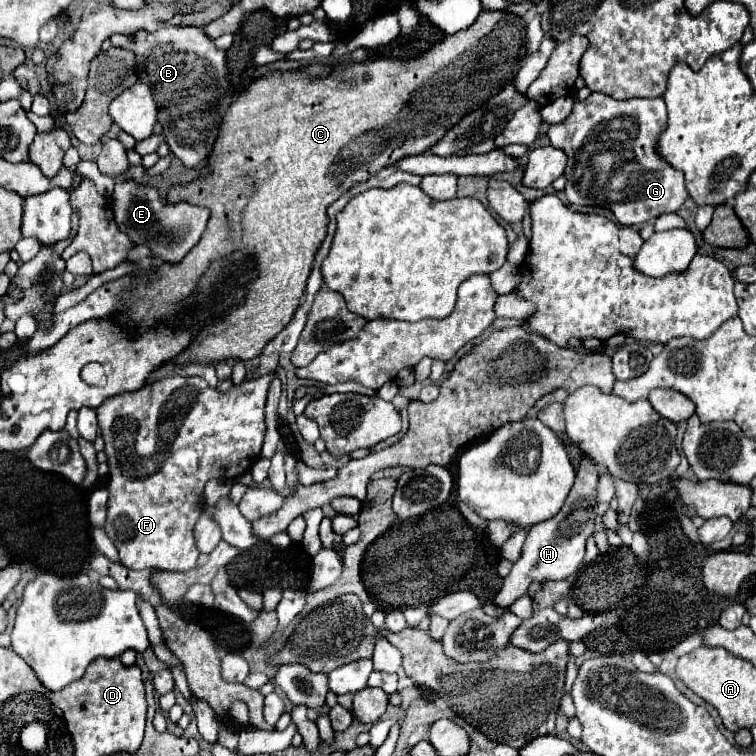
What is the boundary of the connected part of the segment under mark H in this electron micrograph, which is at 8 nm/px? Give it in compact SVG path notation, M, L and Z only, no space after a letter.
M584 457L578 463L576 481L574 481L560 513L554 519L538 523L528 531L526 543L522 547L522 557L514 563L510 575L504 579L504 587L494 597L496 605L510 607L518 597L522 597L528 591L528 585L532 581L568 579L570 575L574 575L580 569L584 551L586 551L586 541L588 541L588 537L592 537L594 525L596 525L596 513L594 513L594 507L598 505L596 487L598 487L596 463Z

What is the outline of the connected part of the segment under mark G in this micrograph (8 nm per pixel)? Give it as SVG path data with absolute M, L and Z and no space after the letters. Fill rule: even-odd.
M590 93L586 101L576 101L570 117L558 125L552 125L548 131L552 147L562 149L568 157L568 165L564 171L564 193L568 201L574 205L610 209L618 223L626 227L648 223L664 213L676 213L688 199L684 173L664 163L654 149L654 141L666 129L666 119L668 111L662 97L616 101L602 93ZM630 141L634 151L634 163L640 165L640 173L634 173L634 177L624 183L608 183L608 171L618 173L620 169L626 169L624 163L628 159L624 157L626 151L622 149L622 145ZM608 147L612 147L612 151L608 151Z

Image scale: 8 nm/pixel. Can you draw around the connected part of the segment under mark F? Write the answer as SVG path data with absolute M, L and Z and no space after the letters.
M274 373L244 381L228 393L220 393L202 381L202 377L166 377L152 387L146 385L132 393L110 397L102 409L96 409L98 423L106 441L110 481L108 481L108 519L106 535L118 547L122 565L130 569L190 571L198 561L194 541L194 523L204 509L204 485L210 479L234 479L248 471L260 457L266 423L264 405Z

